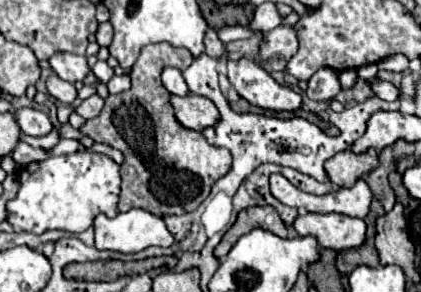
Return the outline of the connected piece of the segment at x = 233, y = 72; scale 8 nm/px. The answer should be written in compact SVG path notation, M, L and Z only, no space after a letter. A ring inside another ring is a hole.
M249 58L227 60L229 82L235 86L241 98L267 110L297 110L301 96L289 86L281 86L273 76Z

